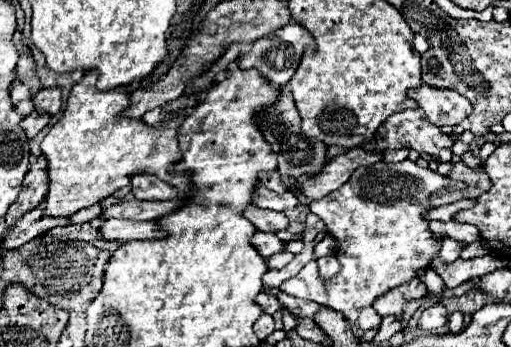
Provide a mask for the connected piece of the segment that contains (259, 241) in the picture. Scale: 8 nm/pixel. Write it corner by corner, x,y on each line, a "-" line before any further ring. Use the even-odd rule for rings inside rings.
255,231
251,243
255,245
255,249
263,255
263,257
271,257
273,253
279,253
285,249
285,243
275,235
275,233
263,233
263,231

